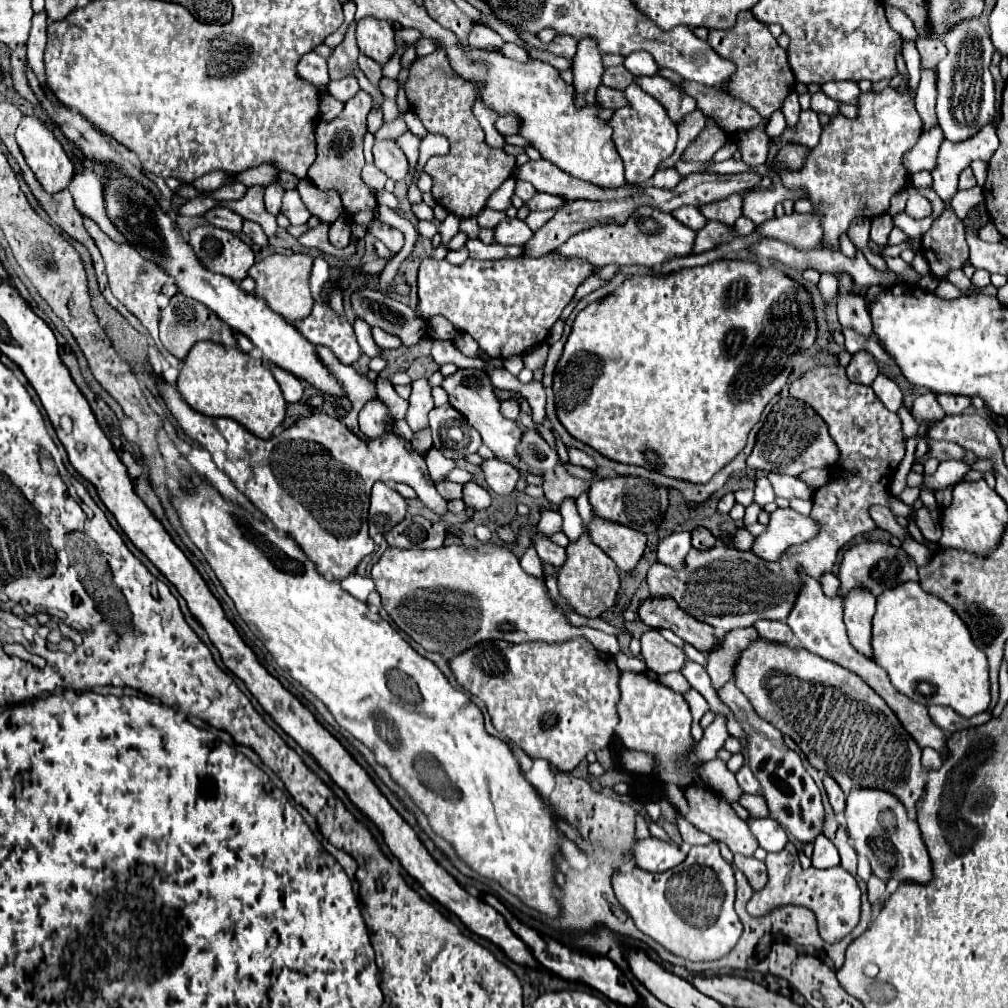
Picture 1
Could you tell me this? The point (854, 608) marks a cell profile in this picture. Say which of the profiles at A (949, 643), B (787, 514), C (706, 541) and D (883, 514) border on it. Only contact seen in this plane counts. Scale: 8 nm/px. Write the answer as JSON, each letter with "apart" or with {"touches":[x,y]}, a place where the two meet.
{"A":{"touches":[871,629]},"B":"apart","C":"apart","D":"apart"}

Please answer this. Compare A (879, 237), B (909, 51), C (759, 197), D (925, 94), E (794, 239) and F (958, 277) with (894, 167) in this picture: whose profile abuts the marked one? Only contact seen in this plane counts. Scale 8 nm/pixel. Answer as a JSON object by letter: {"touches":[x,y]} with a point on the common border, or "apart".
{"A":{"touches":[878,216]},"B":{"touches":[910,94]},"C":{"touches":[792,188]},"D":{"touches":[919,114]},"E":{"touches":[820,225]},"F":"apart"}

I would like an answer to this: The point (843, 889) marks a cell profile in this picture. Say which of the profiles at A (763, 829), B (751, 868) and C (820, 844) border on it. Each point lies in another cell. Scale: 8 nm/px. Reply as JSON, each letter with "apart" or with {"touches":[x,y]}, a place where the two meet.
{"A":{"touches":[781,849]},"B":{"touches":[766,875]},"C":{"touches":[824,868]}}

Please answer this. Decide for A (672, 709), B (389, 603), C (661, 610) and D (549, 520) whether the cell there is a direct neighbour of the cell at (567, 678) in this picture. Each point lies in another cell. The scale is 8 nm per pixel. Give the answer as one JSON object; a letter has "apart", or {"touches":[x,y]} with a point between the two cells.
{"A":{"touches":[616,705]},"B":{"touches":[537,640]},"C":"apart","D":"apart"}

